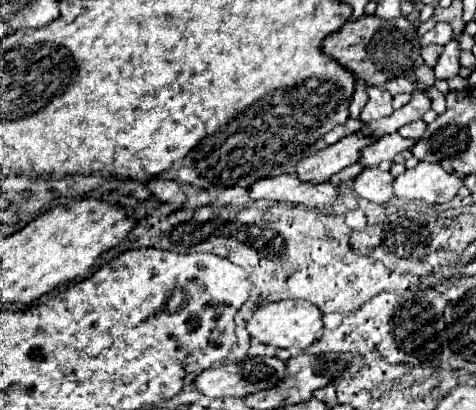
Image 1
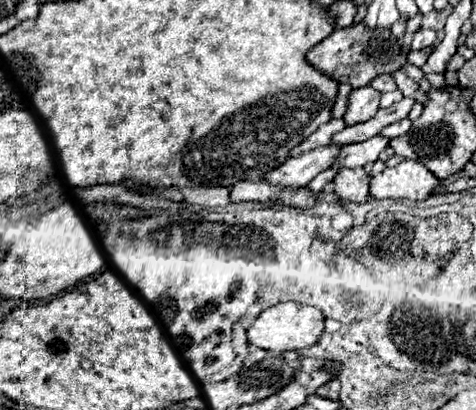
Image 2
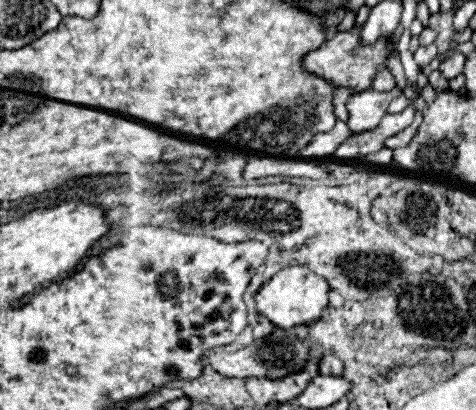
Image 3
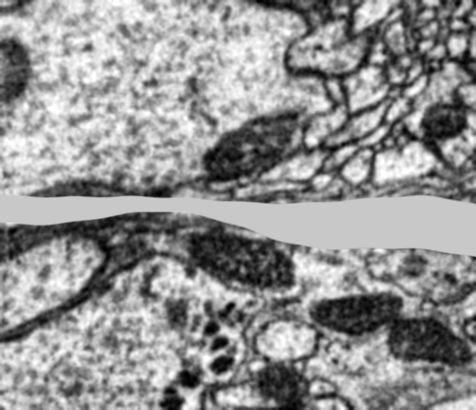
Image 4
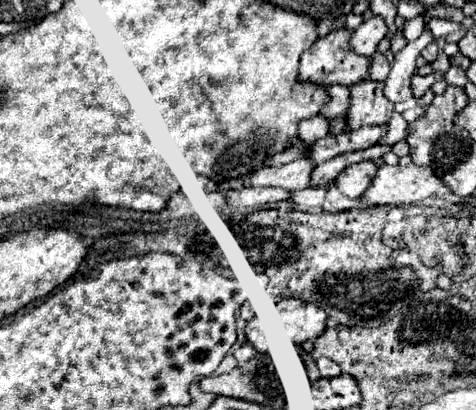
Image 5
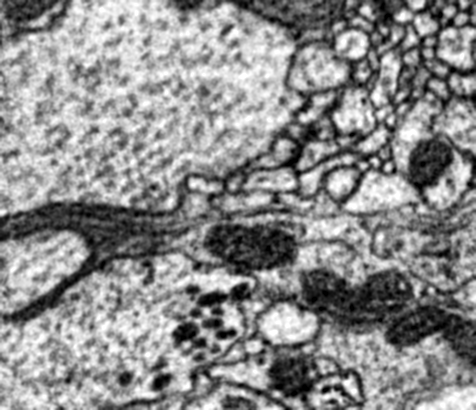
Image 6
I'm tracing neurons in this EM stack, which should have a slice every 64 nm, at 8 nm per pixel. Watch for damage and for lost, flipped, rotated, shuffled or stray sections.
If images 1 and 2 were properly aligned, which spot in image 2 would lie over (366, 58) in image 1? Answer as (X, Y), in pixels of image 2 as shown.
(358, 61)

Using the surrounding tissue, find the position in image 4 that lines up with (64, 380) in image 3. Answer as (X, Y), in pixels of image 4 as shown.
(59, 399)

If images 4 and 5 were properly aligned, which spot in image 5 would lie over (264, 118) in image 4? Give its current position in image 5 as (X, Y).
(270, 113)

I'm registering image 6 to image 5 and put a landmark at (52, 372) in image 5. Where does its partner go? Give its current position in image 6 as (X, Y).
(60, 365)

